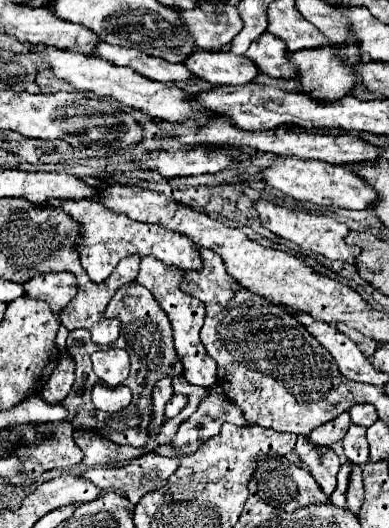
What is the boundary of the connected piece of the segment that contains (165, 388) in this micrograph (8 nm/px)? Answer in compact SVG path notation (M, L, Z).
M160 379L154 387L154 419L152 419L152 431L160 429L160 425L164 423L164 407L168 403L168 399L174 395L172 391L172 379Z

